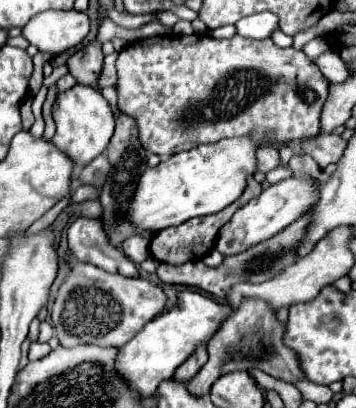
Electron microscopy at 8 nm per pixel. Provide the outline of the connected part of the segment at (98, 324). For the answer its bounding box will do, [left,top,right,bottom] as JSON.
[51,263,167,347]

